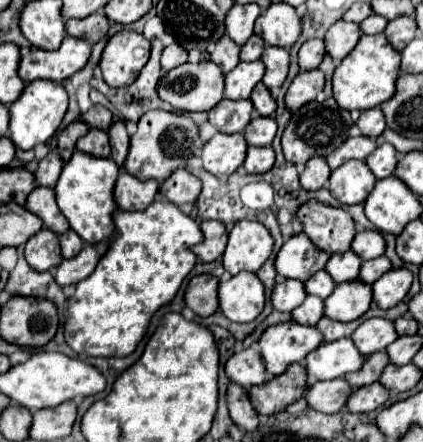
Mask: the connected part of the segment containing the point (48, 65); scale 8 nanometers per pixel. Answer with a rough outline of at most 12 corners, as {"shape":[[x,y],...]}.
{"shape":[[67,35],[59,49],[21,57],[19,75],[65,81],[81,71],[91,45]]}

